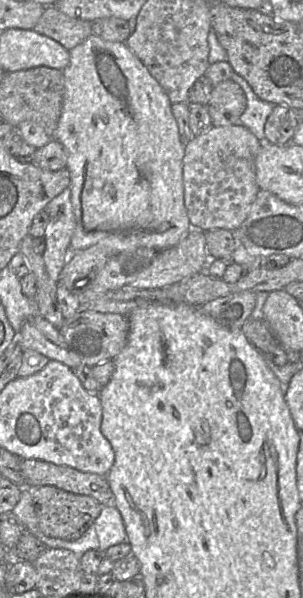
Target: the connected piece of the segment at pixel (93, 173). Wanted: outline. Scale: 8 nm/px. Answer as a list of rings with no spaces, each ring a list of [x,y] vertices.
[[[92,34],[82,44],[69,51],[70,62],[63,70],[65,92],[61,116],[54,139],[58,140],[67,154],[67,169],[70,173],[71,203],[76,219],[76,228],[70,243],[70,253],[101,246],[109,256],[133,251],[141,247],[164,250],[177,245],[194,226],[190,224],[184,205],[182,161],[184,147],[180,140],[177,123],[172,115],[168,96],[148,69],[127,47],[125,42],[108,42]]]

